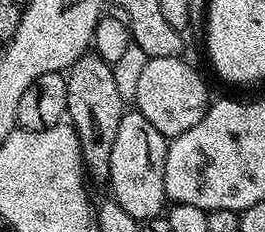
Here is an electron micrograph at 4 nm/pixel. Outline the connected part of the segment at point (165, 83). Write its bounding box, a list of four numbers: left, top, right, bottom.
[135,57,211,140]

